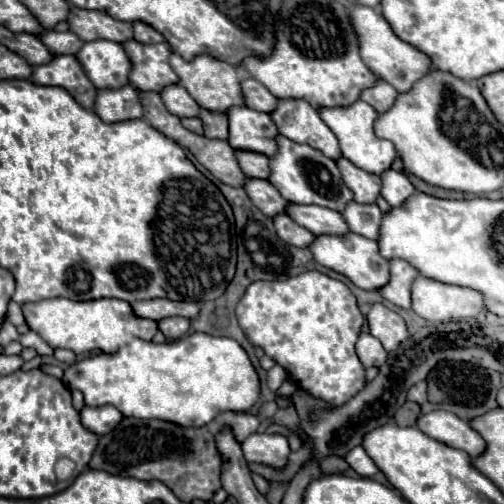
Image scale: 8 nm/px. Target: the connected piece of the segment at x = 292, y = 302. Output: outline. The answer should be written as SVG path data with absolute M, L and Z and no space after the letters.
M311 270L283 282L253 282L237 304L237 320L249 342L253 346L261 346L265 354L281 364L289 372L291 380L309 394L321 396L333 404L343 404L349 400L349 396L355 396L365 386L365 368L355 354L355 342L365 318L357 308L355 296L341 280Z

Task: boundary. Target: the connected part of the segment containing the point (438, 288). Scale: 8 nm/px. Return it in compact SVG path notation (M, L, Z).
M427 276L413 282L413 310L427 322L457 322L477 318L485 308L485 296L473 288L443 284Z

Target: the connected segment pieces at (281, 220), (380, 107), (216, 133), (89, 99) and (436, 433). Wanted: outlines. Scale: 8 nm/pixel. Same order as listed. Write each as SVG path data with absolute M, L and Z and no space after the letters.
M287 214L275 216L273 224L277 228L277 234L281 236L281 240L285 240L291 246L297 248L309 248L315 242L315 234L311 234L307 228L301 228L295 220L291 220Z
M379 80L377 86L367 88L367 90L361 94L361 100L367 102L367 104L371 104L377 112L387 112L387 110L393 108L397 96L399 96L399 92L397 92L391 84L387 84L385 80L383 80L383 82Z
M201 110L203 126L205 126L205 136L207 138L217 138L217 140L227 140L229 138L229 120L225 114Z
M55 56L49 64L33 66L31 82L65 88L83 108L93 108L95 104L97 88L91 84L81 62L75 56Z
M447 410L421 414L417 418L417 428L437 442L467 452L471 458L479 456L485 450L485 440L465 420Z

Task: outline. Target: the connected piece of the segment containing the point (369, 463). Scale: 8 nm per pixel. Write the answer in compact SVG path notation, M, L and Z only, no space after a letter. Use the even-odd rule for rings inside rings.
M361 446L349 450L347 456L345 456L345 460L347 460L347 464L349 464L359 476L369 476L369 478L371 478L371 476L379 470L379 468L375 466L375 462L365 454L365 450L363 450Z

